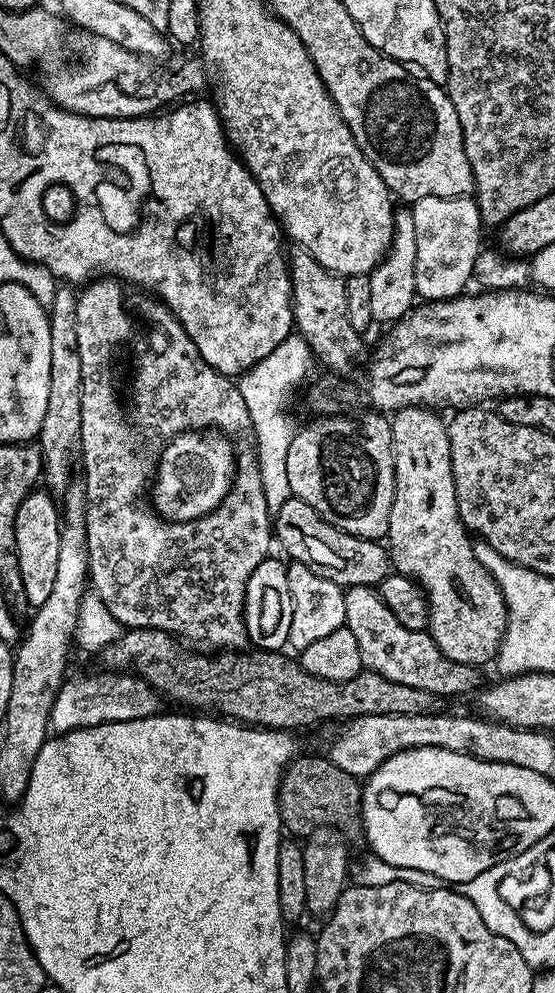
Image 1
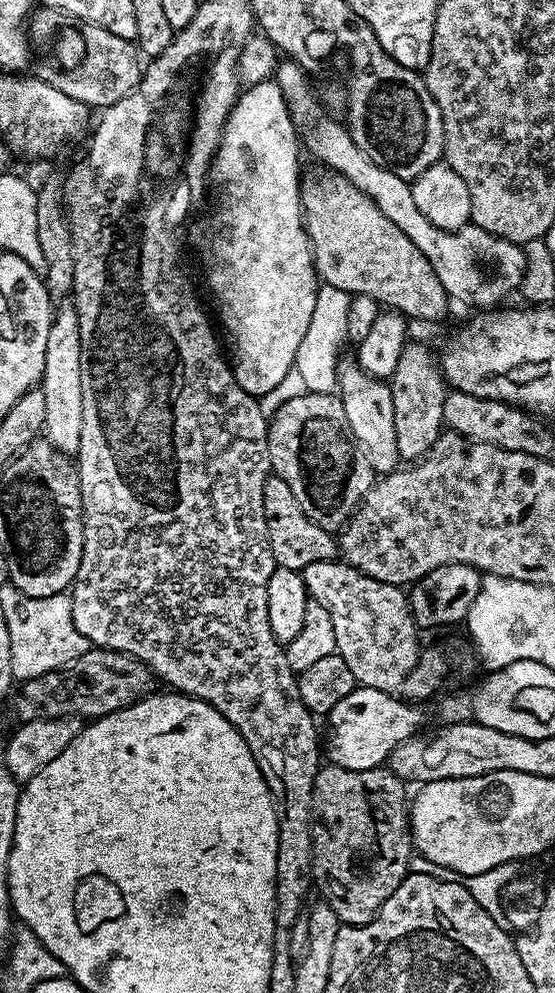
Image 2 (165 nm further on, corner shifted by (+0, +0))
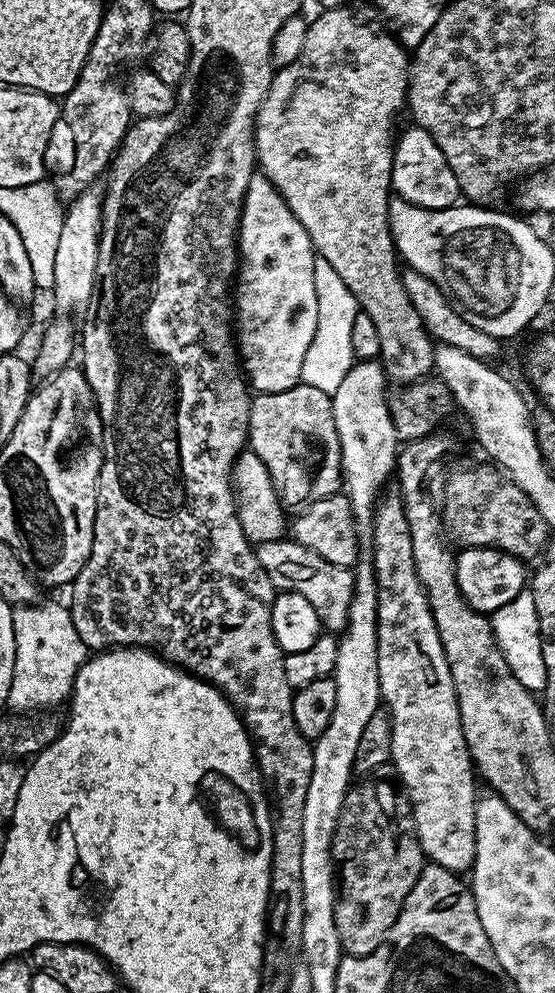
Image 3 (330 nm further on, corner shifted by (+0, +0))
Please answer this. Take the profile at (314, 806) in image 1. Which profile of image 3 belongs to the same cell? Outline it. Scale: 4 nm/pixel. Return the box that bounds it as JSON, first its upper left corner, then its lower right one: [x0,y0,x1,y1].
[332,766,426,956]

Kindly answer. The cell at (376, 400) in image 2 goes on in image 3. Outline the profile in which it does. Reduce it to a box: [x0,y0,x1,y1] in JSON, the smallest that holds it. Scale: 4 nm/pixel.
[370,494,478,874]

